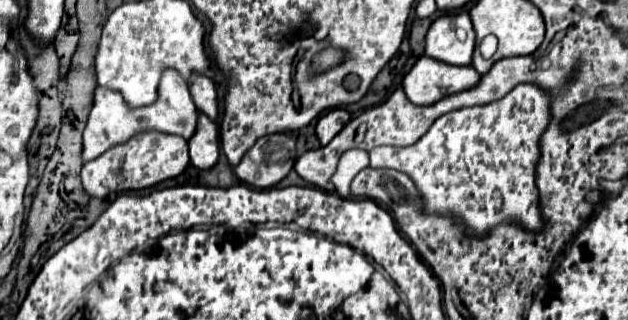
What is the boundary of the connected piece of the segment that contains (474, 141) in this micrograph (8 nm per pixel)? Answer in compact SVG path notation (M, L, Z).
M518 84L504 98L484 106L468 106L434 120L428 132L412 146L380 146L369 152L372 168L396 169L408 174L422 200L424 214L448 216L464 226L468 238L484 238L498 224L518 224L526 232L542 232L544 218L536 186L536 164L540 160L540 136L552 120L552 92L538 84Z

